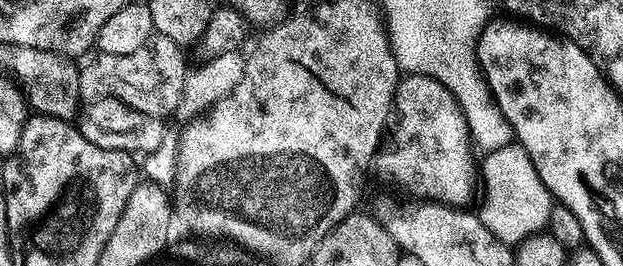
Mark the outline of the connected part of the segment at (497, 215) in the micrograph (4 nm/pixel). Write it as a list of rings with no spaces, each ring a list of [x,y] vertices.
[[[517,142],[500,146],[500,150],[492,150],[481,157],[480,196],[481,192],[482,205],[476,208],[477,216],[488,230],[492,230],[492,234],[496,234],[496,238],[511,246],[539,235],[549,225],[550,212],[556,206],[554,197],[544,182],[540,182],[540,174],[536,174],[532,158]]]

